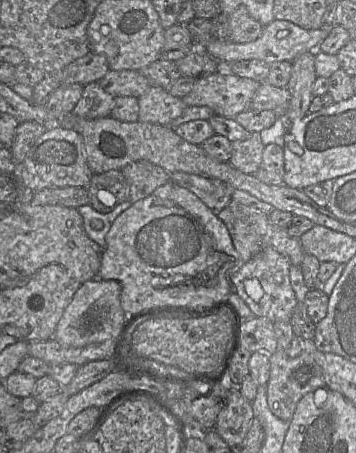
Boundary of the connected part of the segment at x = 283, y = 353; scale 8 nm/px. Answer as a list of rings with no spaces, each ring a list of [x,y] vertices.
[[[290,321],[274,322],[274,332],[277,337],[277,348],[273,354],[270,354],[270,376],[266,384],[267,402],[269,409],[276,417],[289,421],[300,399],[307,393],[326,387],[326,382],[322,368],[315,361],[312,351],[306,349],[295,358],[287,355],[287,349],[294,337]]]

